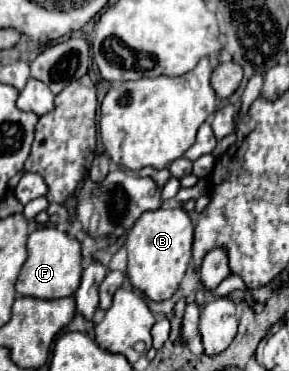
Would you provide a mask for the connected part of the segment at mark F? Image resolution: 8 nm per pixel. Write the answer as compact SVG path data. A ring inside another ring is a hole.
M53 225L39 227L29 235L27 261L21 267L17 279L17 293L37 299L61 299L71 297L81 283L81 245L77 239L67 237Z

